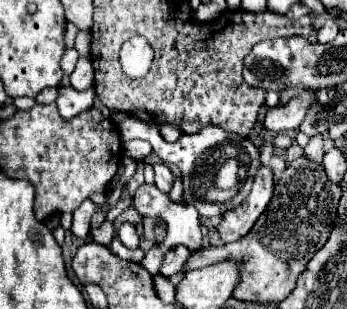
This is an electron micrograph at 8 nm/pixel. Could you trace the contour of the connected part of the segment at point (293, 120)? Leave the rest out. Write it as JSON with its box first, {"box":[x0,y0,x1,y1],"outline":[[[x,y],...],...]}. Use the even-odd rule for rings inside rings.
{"box":[263,91,315,133],"outline":[[[303,91],[299,93],[295,99],[291,99],[289,103],[281,105],[281,107],[275,107],[275,109],[269,109],[265,113],[265,119],[263,119],[263,127],[273,131],[273,133],[285,133],[285,131],[291,131],[291,129],[297,129],[309,109],[309,103],[311,99],[315,97],[315,91]]]}

